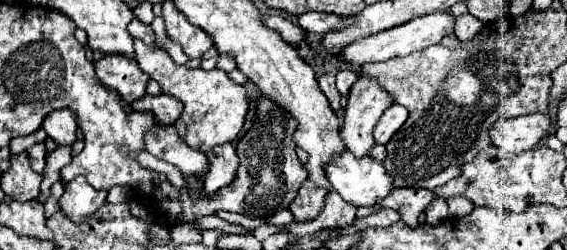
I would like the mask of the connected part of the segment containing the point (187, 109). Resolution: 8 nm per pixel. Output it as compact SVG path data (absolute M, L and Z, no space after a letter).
M135 39L135 55L137 55L139 69L147 73L151 79L155 79L161 85L163 93L177 97L185 105L183 113L175 121L175 127L179 137L183 137L183 141L189 147L209 153L213 147L231 143L237 139L239 131L245 125L247 111L255 103L243 85L237 85L227 77L225 71L219 71L219 69L203 71L201 67L187 69L183 65L175 65L173 59L167 55L167 51L149 47L139 39Z

